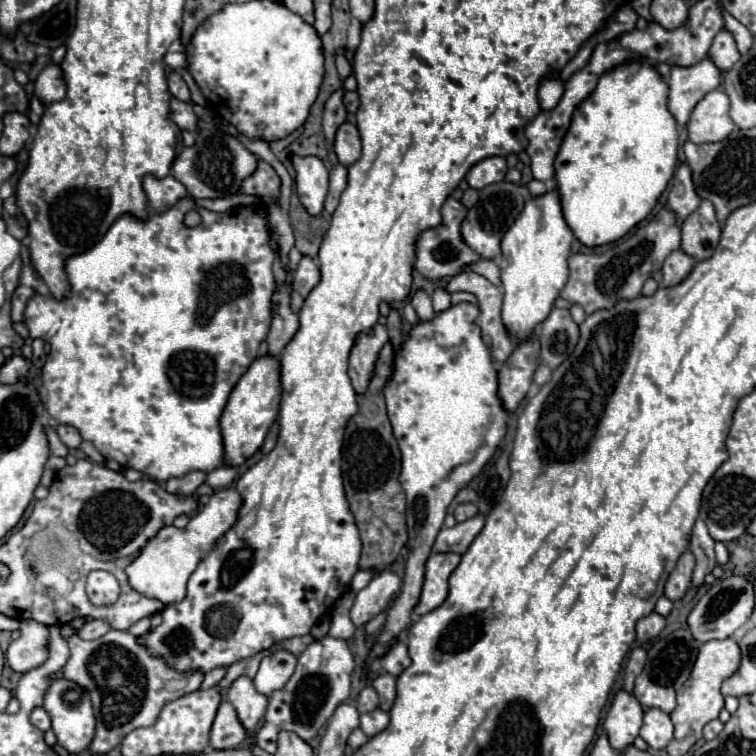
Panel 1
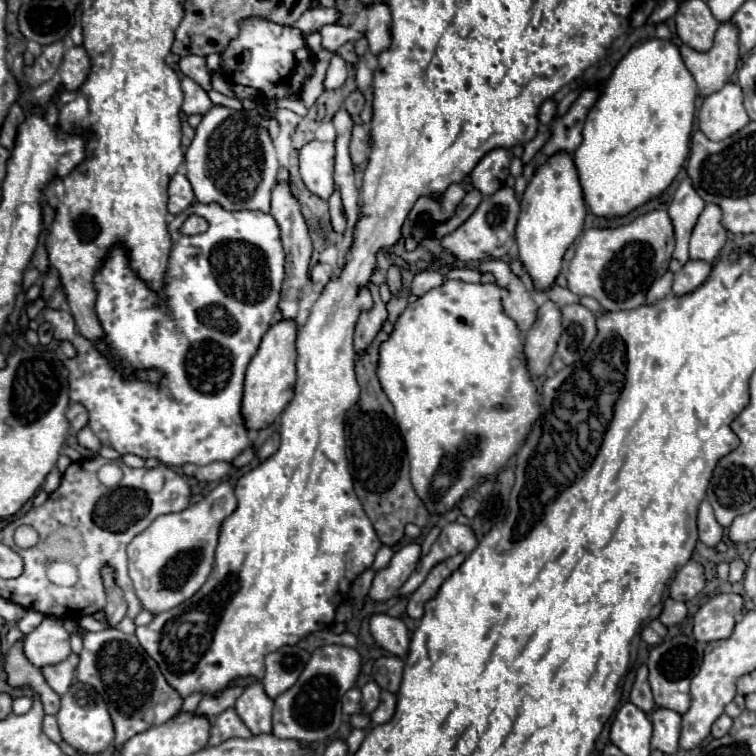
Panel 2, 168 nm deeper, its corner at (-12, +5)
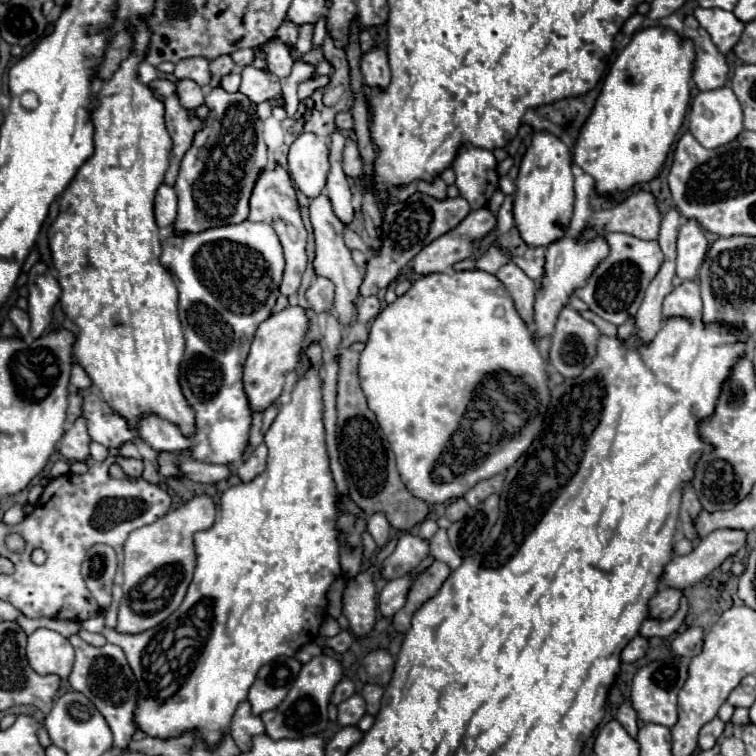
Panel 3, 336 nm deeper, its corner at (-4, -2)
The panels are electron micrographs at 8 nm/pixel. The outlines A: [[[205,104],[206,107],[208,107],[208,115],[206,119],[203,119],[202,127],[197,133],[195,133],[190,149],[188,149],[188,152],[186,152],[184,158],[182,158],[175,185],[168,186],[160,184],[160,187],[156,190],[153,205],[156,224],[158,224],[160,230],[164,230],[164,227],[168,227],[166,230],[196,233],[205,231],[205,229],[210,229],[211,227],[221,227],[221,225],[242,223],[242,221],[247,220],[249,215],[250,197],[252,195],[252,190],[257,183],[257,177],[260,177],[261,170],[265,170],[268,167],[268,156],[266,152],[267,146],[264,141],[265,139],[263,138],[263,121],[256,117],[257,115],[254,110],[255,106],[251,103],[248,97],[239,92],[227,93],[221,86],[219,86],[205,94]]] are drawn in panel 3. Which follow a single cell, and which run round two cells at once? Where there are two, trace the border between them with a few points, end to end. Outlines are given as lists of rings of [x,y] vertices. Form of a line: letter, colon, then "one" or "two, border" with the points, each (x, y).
A: two, border (173, 186), (177, 201), (172, 229)

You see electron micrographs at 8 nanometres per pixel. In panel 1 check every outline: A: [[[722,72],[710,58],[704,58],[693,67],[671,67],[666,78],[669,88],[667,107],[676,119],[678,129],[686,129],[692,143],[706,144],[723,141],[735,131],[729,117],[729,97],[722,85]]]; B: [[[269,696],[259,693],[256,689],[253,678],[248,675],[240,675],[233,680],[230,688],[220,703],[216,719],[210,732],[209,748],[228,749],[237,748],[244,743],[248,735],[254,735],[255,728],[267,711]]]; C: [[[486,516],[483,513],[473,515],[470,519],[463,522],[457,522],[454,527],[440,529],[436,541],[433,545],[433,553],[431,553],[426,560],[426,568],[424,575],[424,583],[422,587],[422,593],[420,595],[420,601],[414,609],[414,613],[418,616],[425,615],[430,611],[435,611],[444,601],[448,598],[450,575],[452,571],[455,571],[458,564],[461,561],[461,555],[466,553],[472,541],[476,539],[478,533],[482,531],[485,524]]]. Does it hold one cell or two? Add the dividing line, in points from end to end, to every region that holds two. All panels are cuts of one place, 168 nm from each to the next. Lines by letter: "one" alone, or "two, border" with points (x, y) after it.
A: two, border (719, 88), (710, 90), (691, 109), (686, 128)
B: two, border (224, 699), (235, 708), (239, 721), (248, 734)
C: two, border (433, 551), (452, 551), (457, 552), (460, 556)

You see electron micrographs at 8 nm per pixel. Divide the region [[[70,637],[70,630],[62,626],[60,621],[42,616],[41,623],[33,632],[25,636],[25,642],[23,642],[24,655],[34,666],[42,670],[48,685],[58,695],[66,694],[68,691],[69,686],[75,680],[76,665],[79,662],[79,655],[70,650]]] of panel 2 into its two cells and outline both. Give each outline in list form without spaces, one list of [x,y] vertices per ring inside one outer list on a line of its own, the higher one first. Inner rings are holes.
[[[42,616],[37,628],[25,636],[24,655],[38,668],[64,662],[73,651],[70,650],[71,632],[60,621]]]
[[[71,654],[64,662],[54,664],[52,666],[42,667],[43,676],[47,679],[48,685],[52,690],[56,691],[58,695],[66,694],[75,680],[76,665],[79,662],[79,655]]]

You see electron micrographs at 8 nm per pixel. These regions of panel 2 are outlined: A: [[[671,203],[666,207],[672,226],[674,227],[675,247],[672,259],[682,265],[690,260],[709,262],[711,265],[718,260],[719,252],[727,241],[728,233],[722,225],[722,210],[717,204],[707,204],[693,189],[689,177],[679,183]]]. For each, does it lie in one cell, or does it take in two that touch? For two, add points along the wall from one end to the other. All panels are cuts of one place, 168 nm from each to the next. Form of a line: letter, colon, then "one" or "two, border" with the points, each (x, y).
A: two, border (706, 203), (697, 216), (688, 240), (688, 256), (690, 259)

